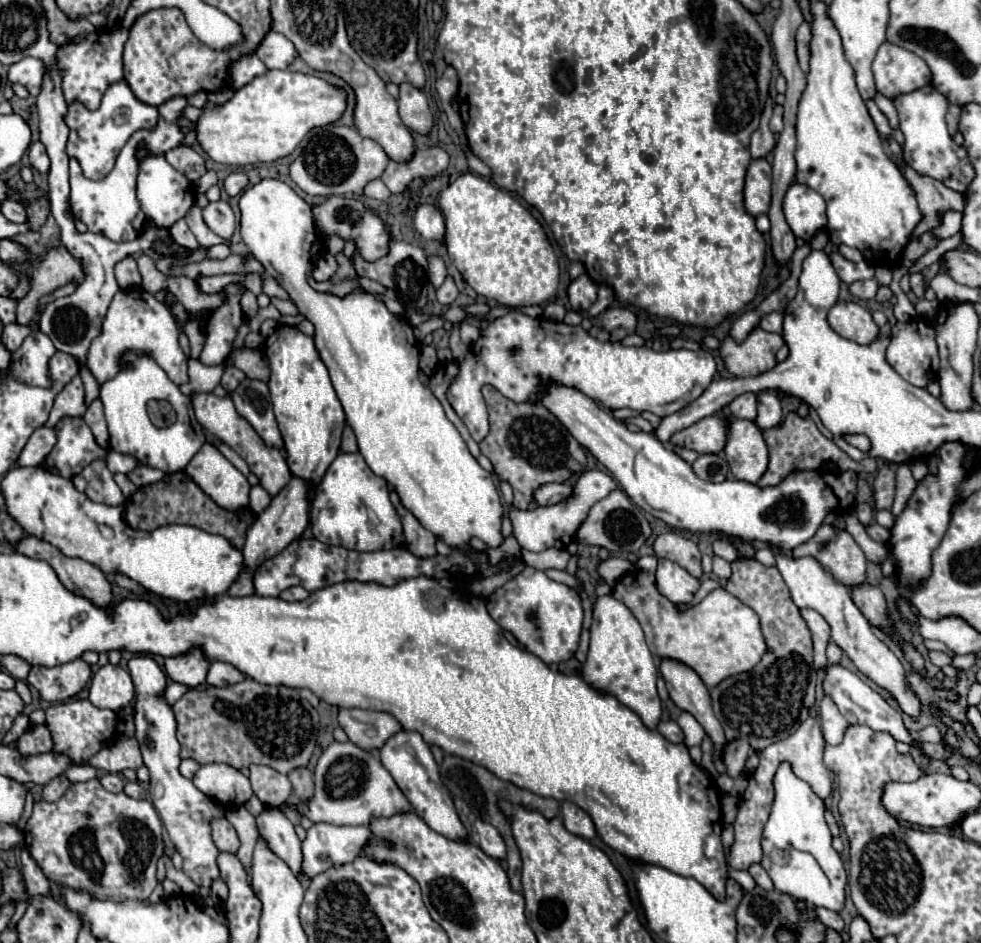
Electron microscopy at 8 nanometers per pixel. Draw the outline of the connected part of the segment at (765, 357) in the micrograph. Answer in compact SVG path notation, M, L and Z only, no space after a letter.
M754 329L746 341L736 343L730 337L722 345L722 359L736 377L754 377L776 367L776 351L784 345L782 335Z

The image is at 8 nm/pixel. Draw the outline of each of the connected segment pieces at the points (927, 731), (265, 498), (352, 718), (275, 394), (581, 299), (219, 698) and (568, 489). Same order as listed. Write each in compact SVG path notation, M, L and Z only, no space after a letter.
M928 725L928 727L924 727L918 735L920 735L922 741L930 741L930 743L940 743L940 741L942 741L942 735L940 735L940 731L938 731L936 725Z
M260 485L252 487L252 491L250 491L250 507L252 507L254 513L262 513L270 505L270 501L272 501L272 497L268 495L268 491L264 487L260 487Z
M340 709L338 721L348 739L362 749L380 749L390 735L402 729L402 725L390 713L364 709Z
M278 325L276 331L264 341L264 353L272 371L268 387L274 415L284 437L288 467L292 475L318 485L328 465L340 451L342 429L346 425L342 403L336 397L328 369L316 351L314 339L304 335L300 329Z
M580 275L568 287L568 299L574 311L588 311L588 307L596 301L596 297L598 297L598 287L594 281L590 281L588 275Z
M244 679L228 687L212 687L206 691L188 691L180 701L174 703L174 713L178 721L178 741L182 743L182 759L194 759L200 765L226 763L234 769L248 767L250 763L268 765L284 775L298 767L306 767L318 737L318 713L316 709L300 697L298 689L292 687L270 687L260 685L254 679Z
M546 483L534 491L534 501L538 505L554 505L572 495L572 485L568 483Z

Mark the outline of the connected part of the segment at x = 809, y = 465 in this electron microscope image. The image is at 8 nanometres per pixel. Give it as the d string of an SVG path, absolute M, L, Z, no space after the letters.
M788 413L788 415L784 417L782 427L764 431L764 439L766 439L766 445L768 445L770 463L768 463L766 473L764 473L764 475L760 477L760 481L758 481L760 487L780 483L780 479L784 479L784 477L786 477L790 471L794 471L794 469L818 469L818 467L822 467L824 461L832 461L832 463L836 463L840 469L852 469L852 471L856 471L856 473L860 473L860 471L866 469L862 463L850 459L840 447L836 447L832 439L824 437L824 435L818 431L816 423L814 423L810 417L798 417L796 413Z

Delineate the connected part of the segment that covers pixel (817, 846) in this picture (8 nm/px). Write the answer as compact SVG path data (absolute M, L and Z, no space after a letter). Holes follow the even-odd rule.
M782 763L774 777L774 805L762 833L762 867L768 871L774 887L794 899L802 899L814 907L840 913L846 901L846 871L840 855L832 847L832 835L824 821L824 801L798 779L788 763ZM816 857L822 857L822 867Z

